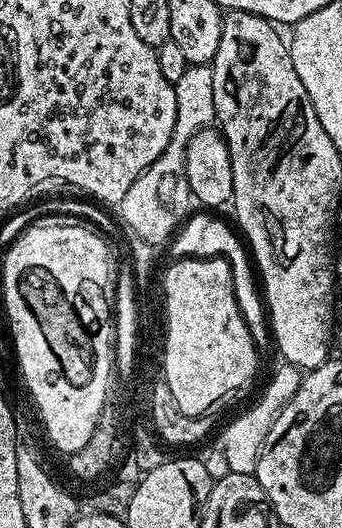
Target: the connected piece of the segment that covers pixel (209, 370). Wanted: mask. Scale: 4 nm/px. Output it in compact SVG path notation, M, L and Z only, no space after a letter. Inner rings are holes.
M174 260L172 264L170 264L170 269L165 273L165 296L163 296L163 302L166 305L166 323L168 328L165 330L165 349L164 349L164 368L165 368L165 375L167 381L167 387L171 391L171 395L173 396L173 402L177 405L177 412L185 413L189 417L197 418L202 414L208 414L210 410L213 408L212 405L216 403L216 401L221 401L224 399L228 393L233 393L236 391L240 385L245 385L248 383L249 380L253 377L253 372L257 369L257 358L259 358L259 352L256 346L253 343L252 335L249 333L248 325L244 321L244 315L240 311L239 303L233 298L233 293L229 293L229 273L225 273L225 265L180 265L177 260Z

